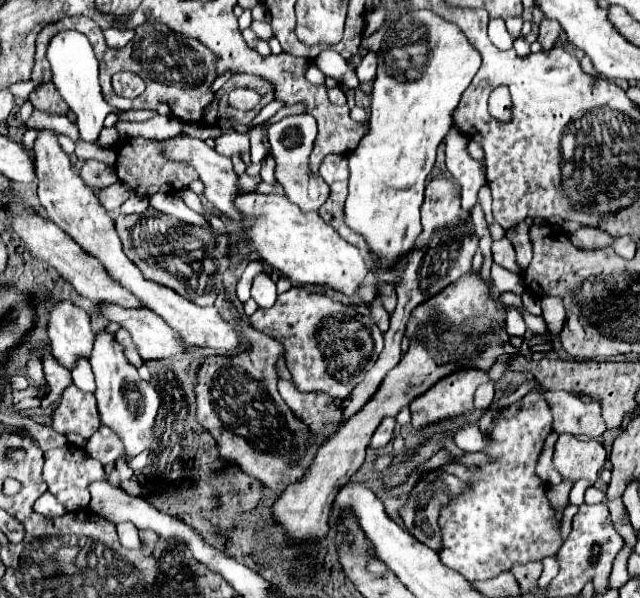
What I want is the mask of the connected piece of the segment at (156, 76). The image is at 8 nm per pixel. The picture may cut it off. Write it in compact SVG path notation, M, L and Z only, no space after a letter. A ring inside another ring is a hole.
M146 22L136 28L136 36L124 48L108 48L102 36L102 28L94 24L94 34L86 32L92 40L92 48L100 62L100 86L102 94L108 94L108 104L116 110L154 110L158 114L174 116L180 122L200 122L204 110L214 102L214 92L210 92L216 80L216 54L206 50L206 46L194 38L186 38L168 30L160 22ZM130 70L136 72L148 90L148 100L128 100L114 92L110 78L114 72Z

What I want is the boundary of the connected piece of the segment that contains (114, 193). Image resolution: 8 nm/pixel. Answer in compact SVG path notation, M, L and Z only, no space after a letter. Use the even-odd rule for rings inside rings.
M118 180L118 182L110 184L106 190L102 190L98 200L108 212L114 212L114 216L116 216L118 208L128 200L128 196L130 196L130 188Z

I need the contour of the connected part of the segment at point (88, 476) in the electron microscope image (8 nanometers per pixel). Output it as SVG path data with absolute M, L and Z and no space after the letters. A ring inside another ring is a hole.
M62 446L62 448L54 448L44 452L44 480L48 484L48 492L52 492L62 504L64 508L70 510L78 510L78 508L86 508L90 502L90 492L88 492L88 484L94 480L102 480L104 476L104 466L90 458L82 448L78 446Z

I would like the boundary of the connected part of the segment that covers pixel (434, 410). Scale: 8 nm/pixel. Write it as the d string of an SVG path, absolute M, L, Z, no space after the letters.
M464 368L464 370L458 370L458 372L452 372L452 374L444 376L430 390L426 390L418 398L414 398L414 402L408 406L410 414L412 414L412 426L420 428L428 422L436 422L436 420L442 420L442 418L456 418L460 414L472 412L474 392L480 384L484 384L488 380L490 380L488 374L484 370L478 370L478 368Z

